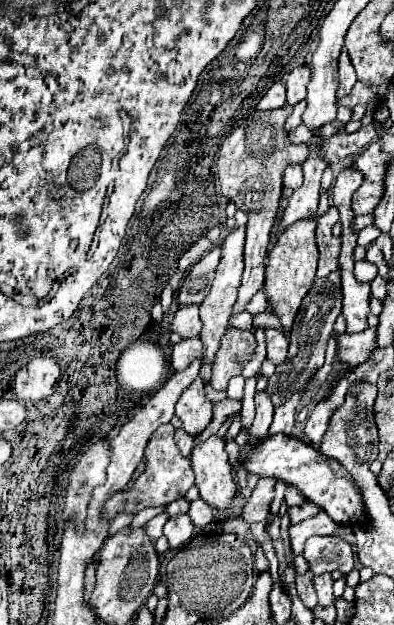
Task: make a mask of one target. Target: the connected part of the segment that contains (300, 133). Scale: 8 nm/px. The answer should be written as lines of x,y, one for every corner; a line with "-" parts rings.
300,124
296,130
292,130
292,132
288,134
290,142
296,142
296,144
298,144
298,142
310,142
314,136
316,136
314,130
306,128
306,124

